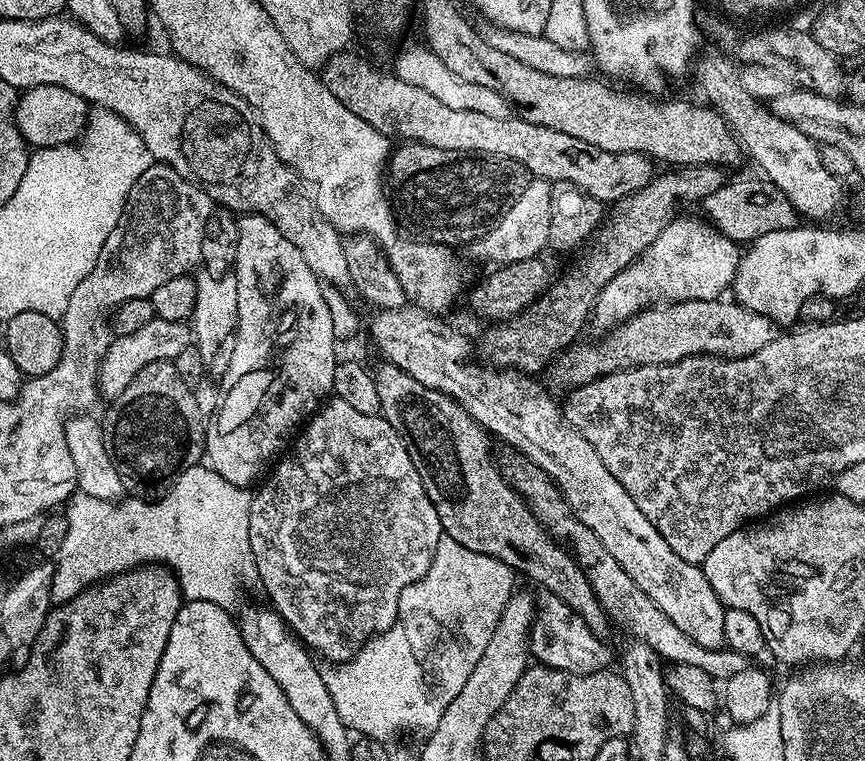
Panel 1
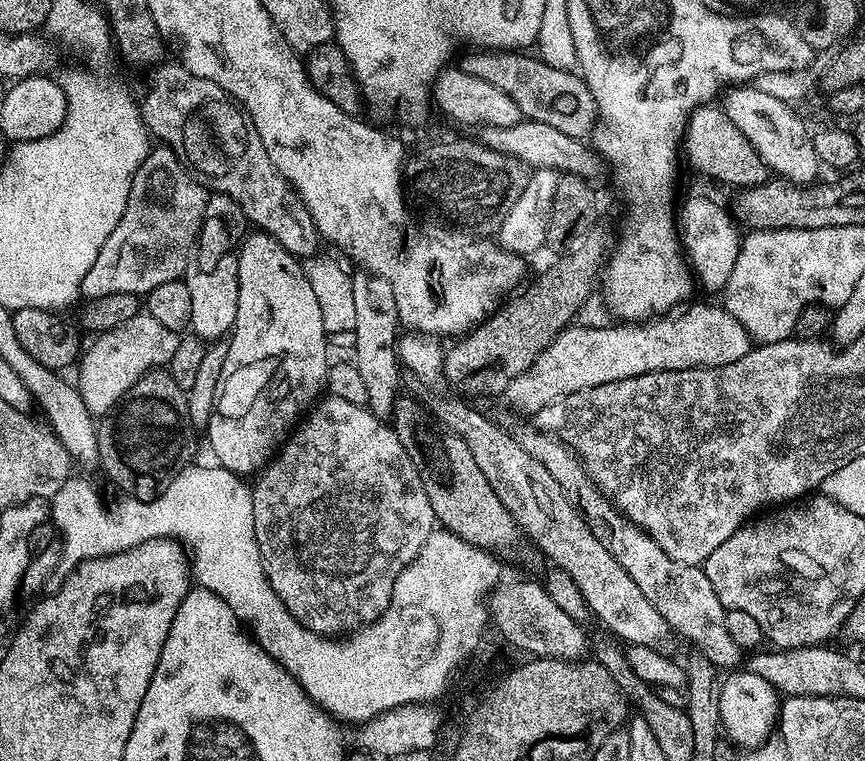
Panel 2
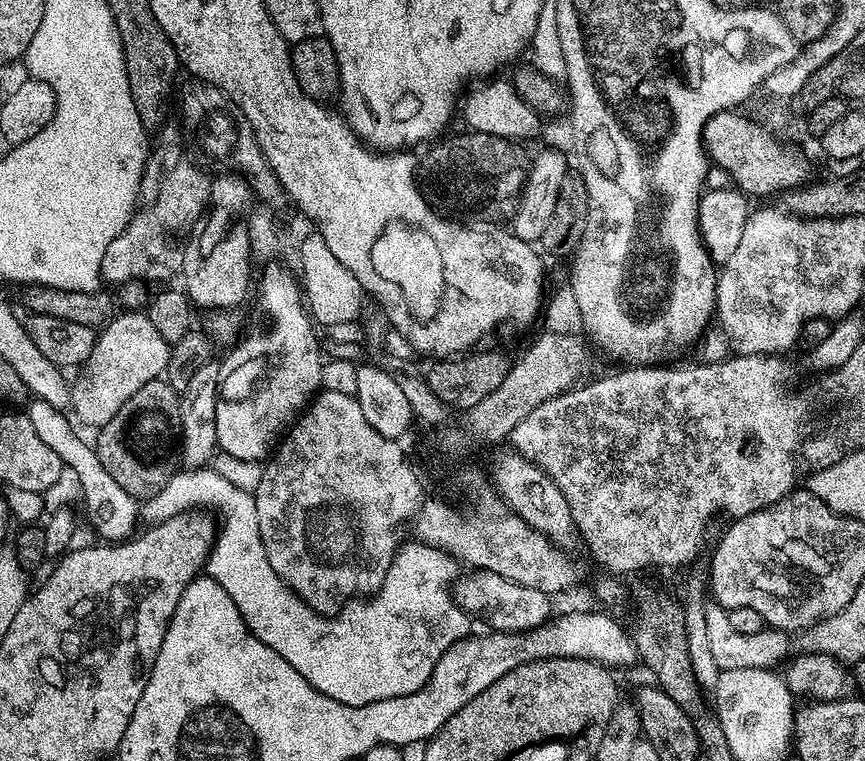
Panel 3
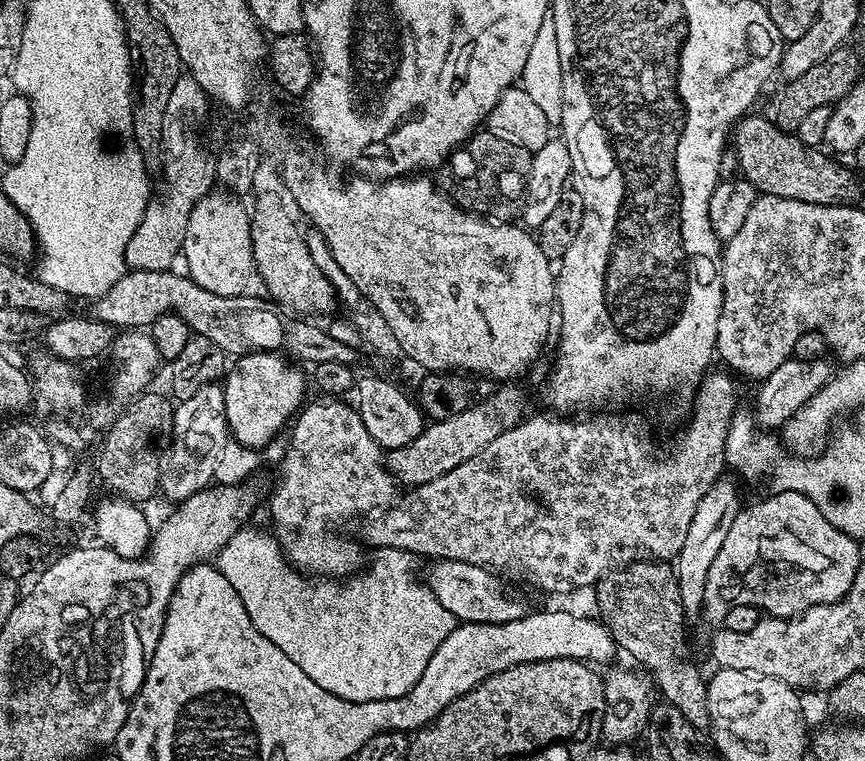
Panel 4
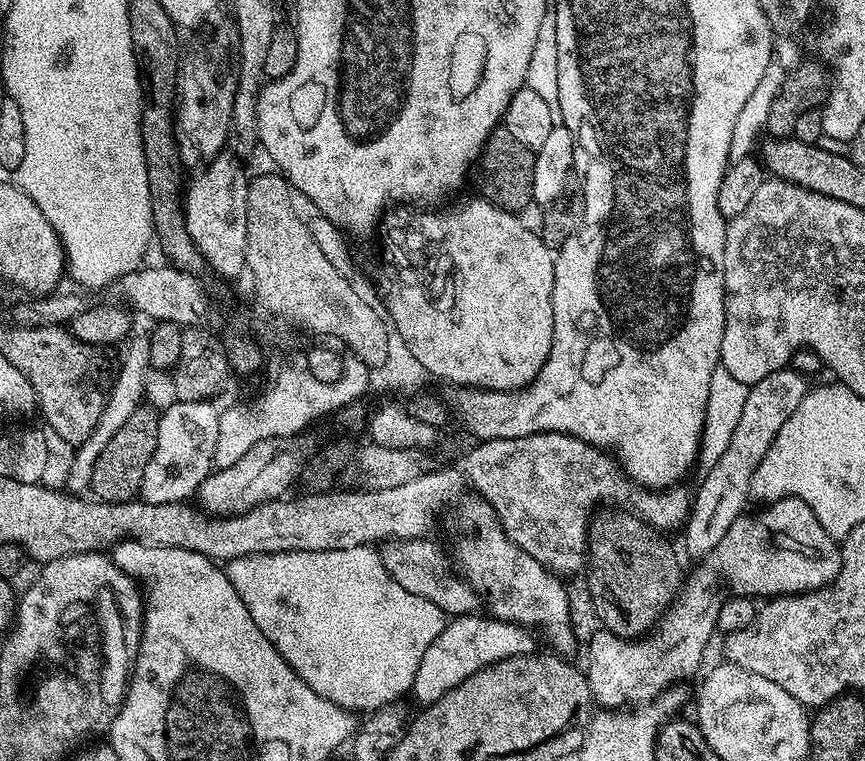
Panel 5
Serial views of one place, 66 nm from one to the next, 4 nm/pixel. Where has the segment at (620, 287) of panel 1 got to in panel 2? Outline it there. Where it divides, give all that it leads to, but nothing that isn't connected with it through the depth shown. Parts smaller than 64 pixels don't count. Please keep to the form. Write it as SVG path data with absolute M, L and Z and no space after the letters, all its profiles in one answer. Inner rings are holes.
M692 196L684 205L678 208L678 235L680 243L684 249L685 257L694 273L695 279L708 292L719 293L730 278L730 270L734 270L734 262L738 260L738 250L742 239L738 231L738 225L729 212L716 200L711 200L708 196Z

